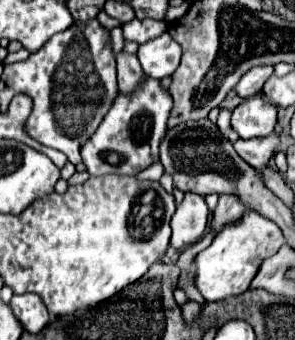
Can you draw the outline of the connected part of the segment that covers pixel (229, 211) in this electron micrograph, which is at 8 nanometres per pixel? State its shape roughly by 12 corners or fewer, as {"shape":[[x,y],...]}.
{"shape":[[221,194],[213,214],[219,228],[243,218],[249,208],[237,194]]}

